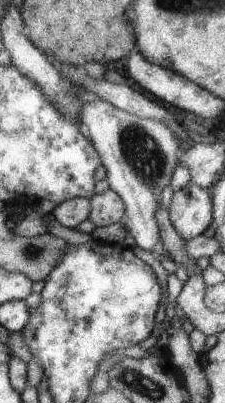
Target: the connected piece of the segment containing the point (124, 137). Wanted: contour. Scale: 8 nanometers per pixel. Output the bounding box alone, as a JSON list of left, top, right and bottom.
[78,100,179,262]

